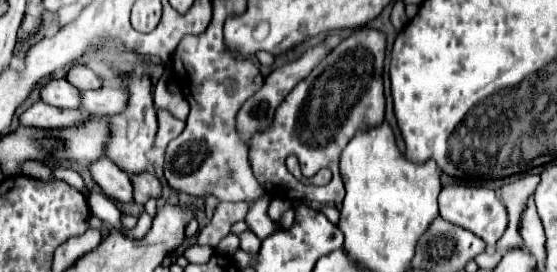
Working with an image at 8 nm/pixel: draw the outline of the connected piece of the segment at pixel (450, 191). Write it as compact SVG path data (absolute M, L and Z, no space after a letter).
M445 186L439 194L439 216L451 224L457 224L465 230L471 230L475 236L485 240L493 250L507 228L505 206L497 200L495 192L489 188L467 188L467 186Z

